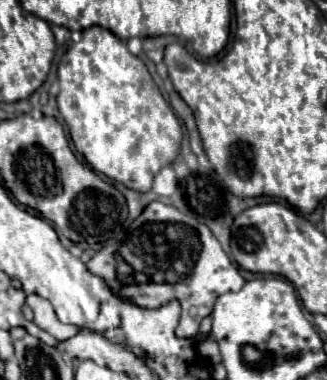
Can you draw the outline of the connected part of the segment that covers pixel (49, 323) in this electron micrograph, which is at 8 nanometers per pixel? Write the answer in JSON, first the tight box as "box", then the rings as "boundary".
{"box":[27,294,83,340],"boundary":[[[37,294],[27,296],[27,304],[31,306],[31,310],[33,310],[33,314],[35,314],[33,322],[35,322],[39,328],[43,328],[45,332],[49,332],[51,336],[55,336],[57,340],[69,340],[69,338],[73,338],[75,334],[79,334],[79,332],[83,330],[83,328],[73,326],[73,324],[63,324],[63,322],[57,318],[53,306],[51,306],[45,298],[41,298],[41,296],[37,296]]]}

